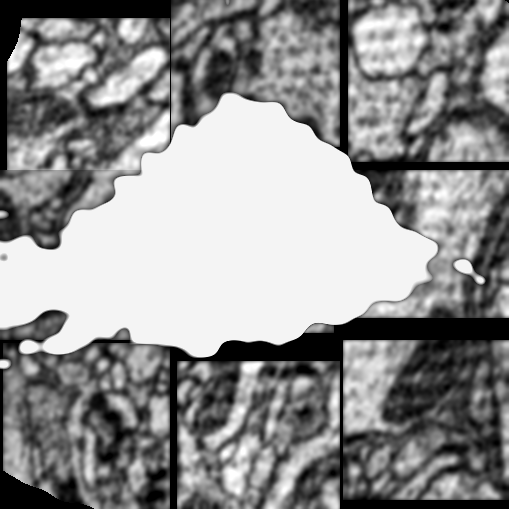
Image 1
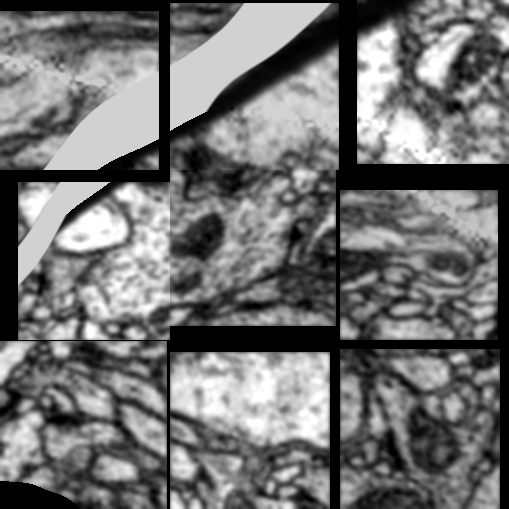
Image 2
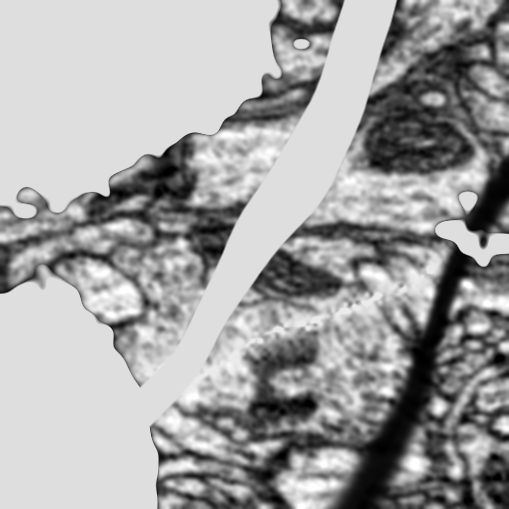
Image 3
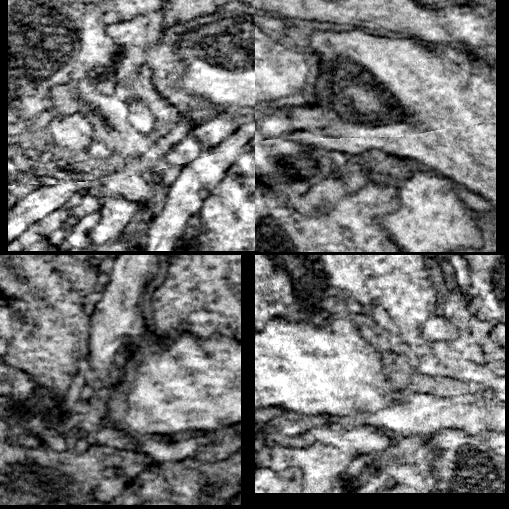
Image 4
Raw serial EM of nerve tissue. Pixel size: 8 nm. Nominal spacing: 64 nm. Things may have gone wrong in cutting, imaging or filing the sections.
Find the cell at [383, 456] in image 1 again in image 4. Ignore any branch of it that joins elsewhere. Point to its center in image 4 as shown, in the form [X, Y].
[133, 34]

